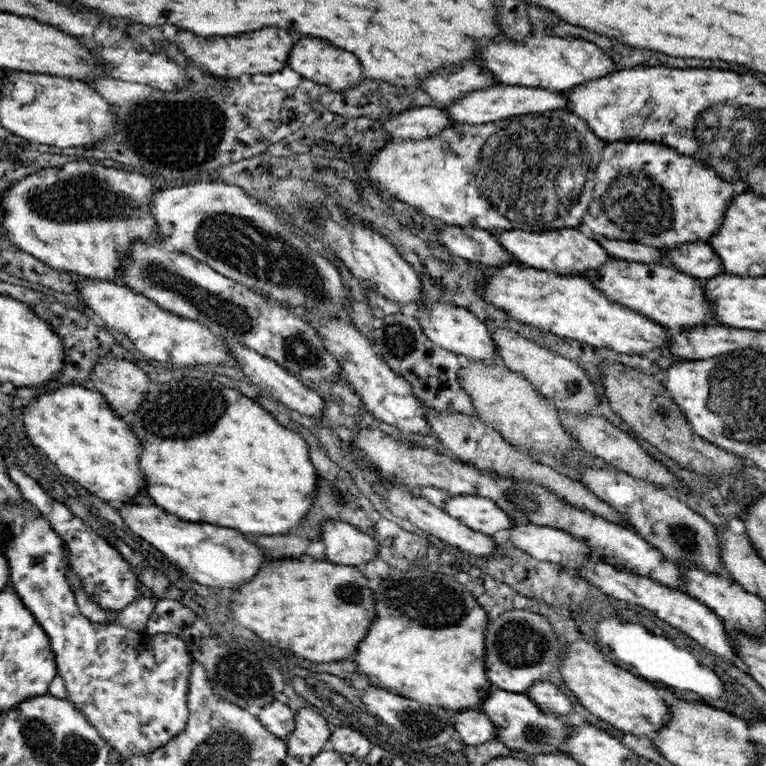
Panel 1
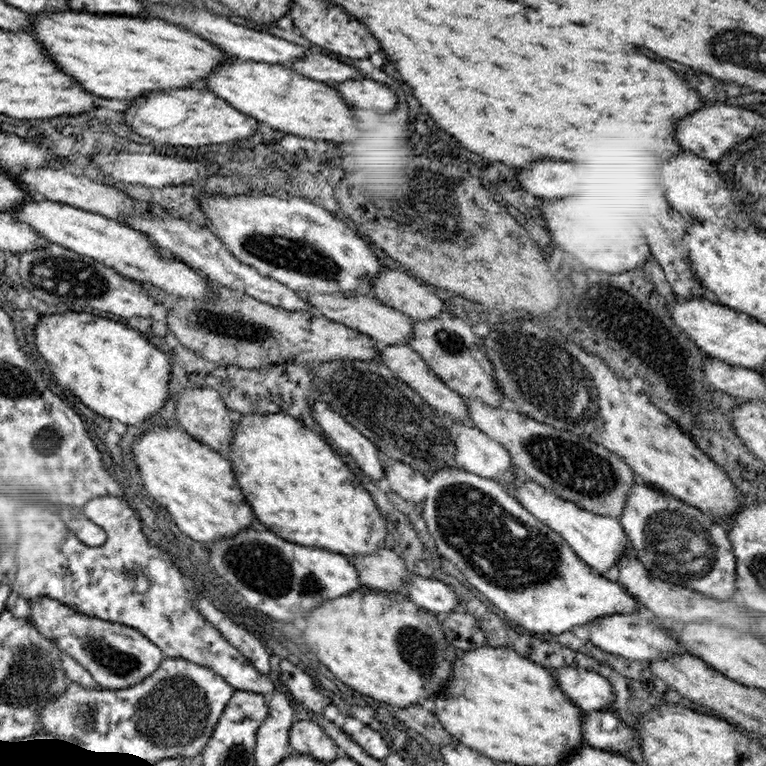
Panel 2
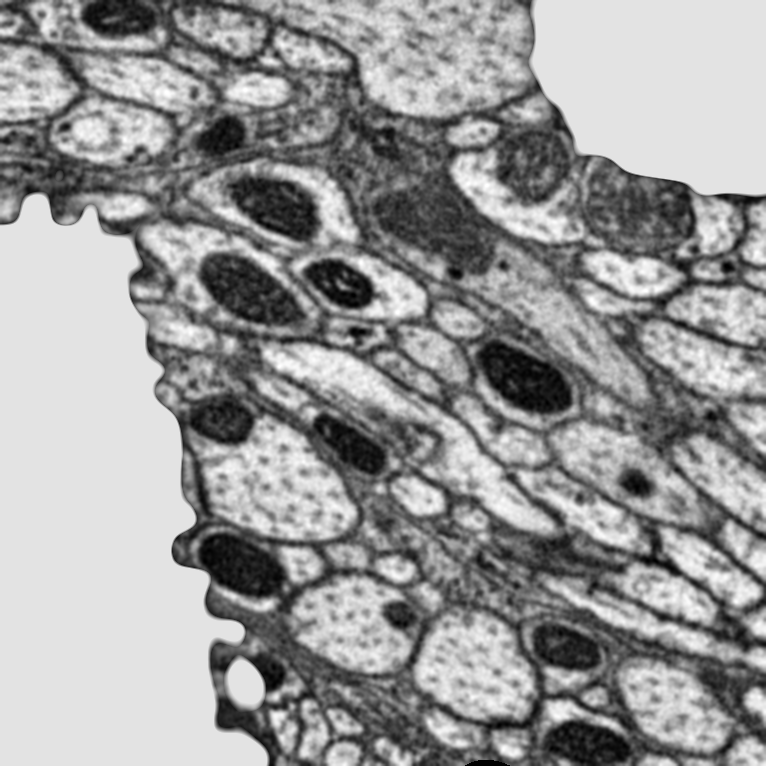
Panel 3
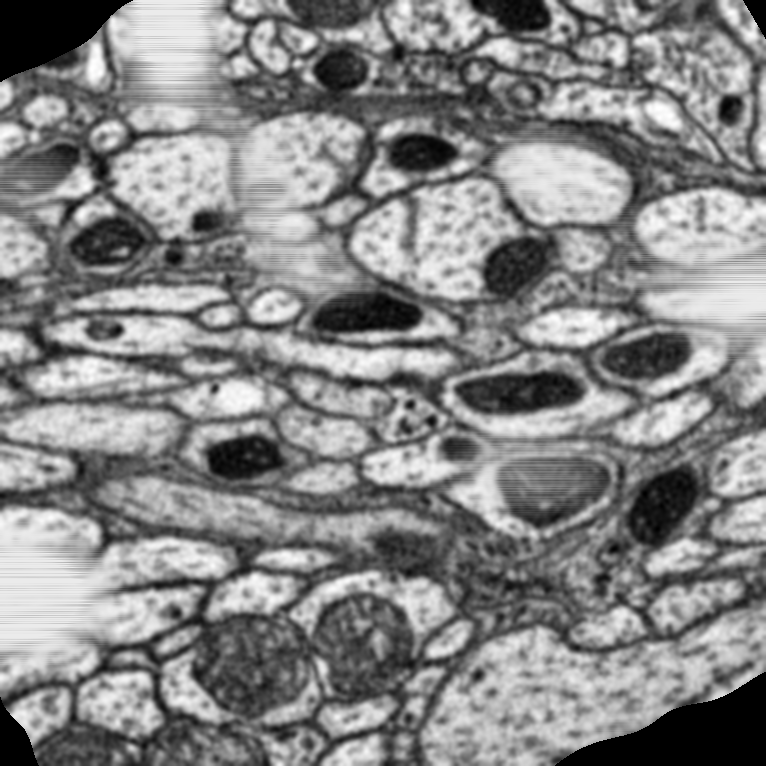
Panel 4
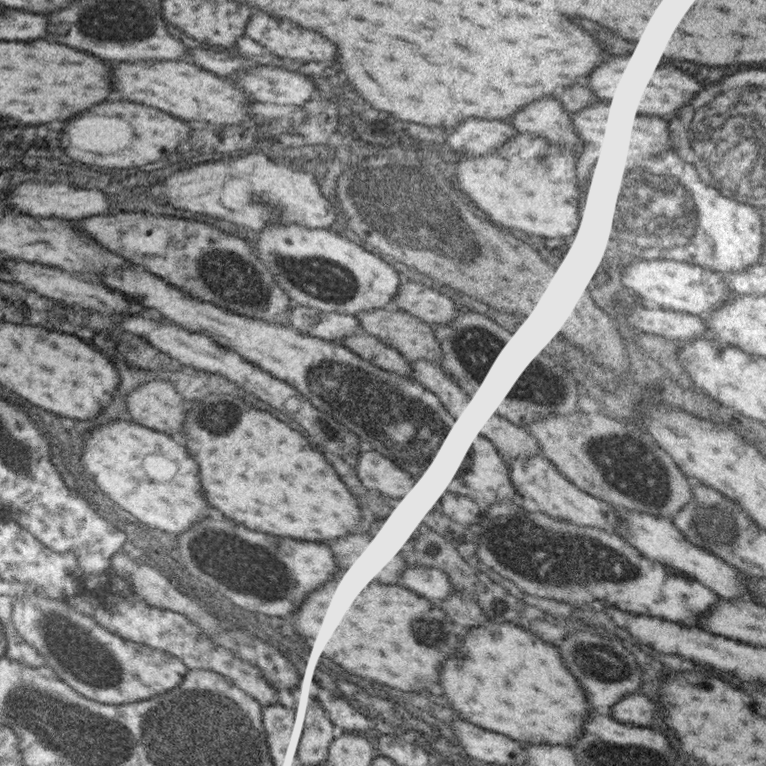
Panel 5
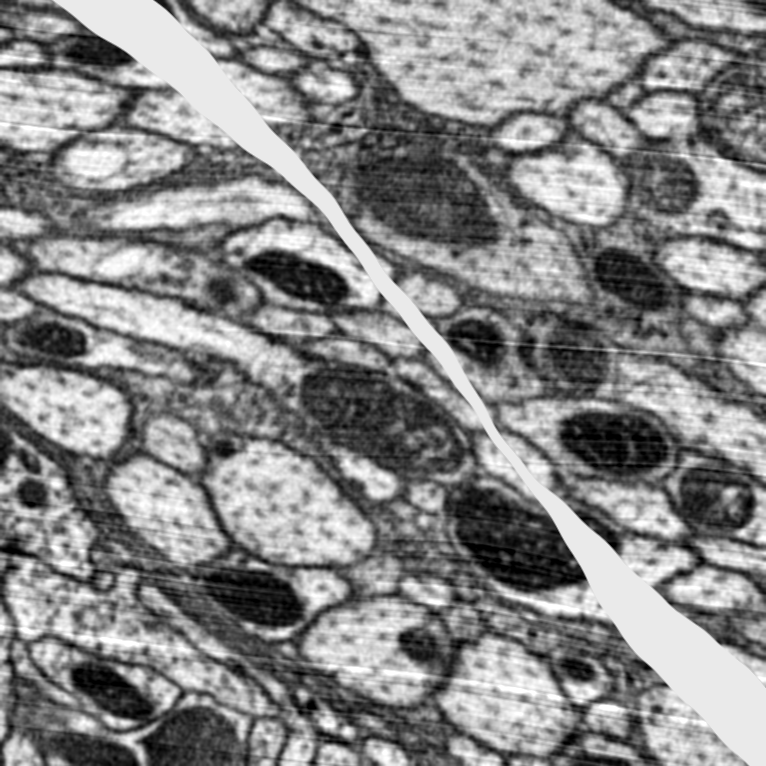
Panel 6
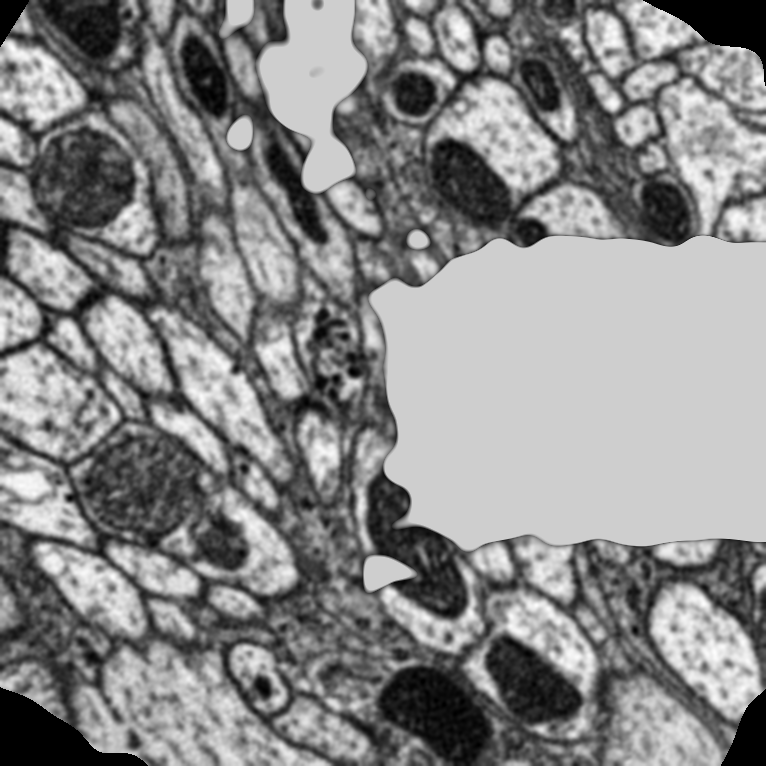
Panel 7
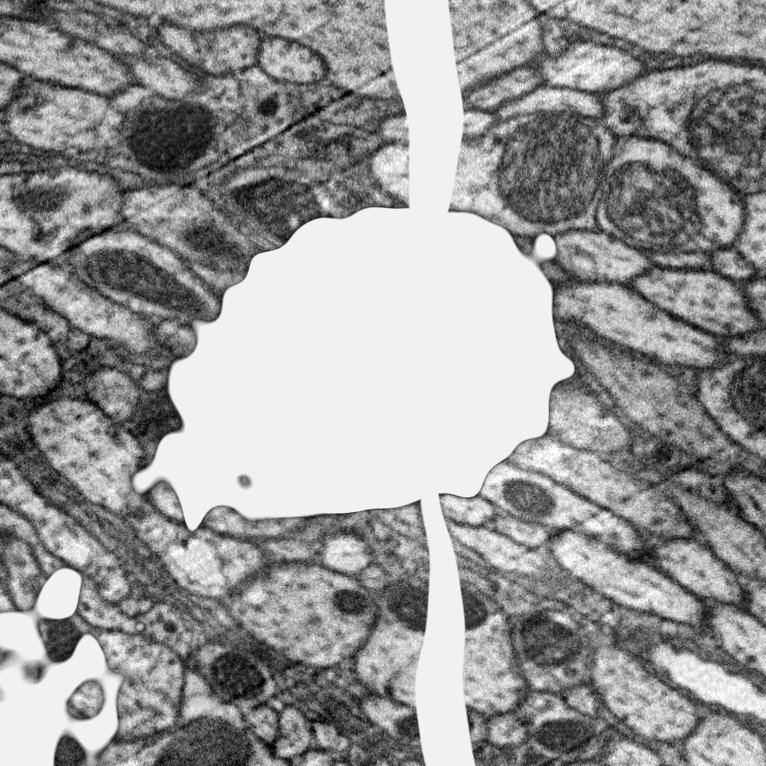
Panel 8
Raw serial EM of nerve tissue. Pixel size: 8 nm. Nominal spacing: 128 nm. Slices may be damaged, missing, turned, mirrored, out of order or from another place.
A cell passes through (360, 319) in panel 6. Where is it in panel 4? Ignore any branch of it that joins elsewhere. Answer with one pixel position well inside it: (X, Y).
(323, 435)

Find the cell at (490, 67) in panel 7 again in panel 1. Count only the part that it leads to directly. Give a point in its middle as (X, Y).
(470, 727)

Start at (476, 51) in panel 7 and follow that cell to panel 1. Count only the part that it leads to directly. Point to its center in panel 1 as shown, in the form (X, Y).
(518, 723)

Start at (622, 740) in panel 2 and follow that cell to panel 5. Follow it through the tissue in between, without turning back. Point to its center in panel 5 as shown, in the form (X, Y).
(635, 710)

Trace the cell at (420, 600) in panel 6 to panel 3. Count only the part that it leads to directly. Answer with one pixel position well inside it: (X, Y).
(400, 570)

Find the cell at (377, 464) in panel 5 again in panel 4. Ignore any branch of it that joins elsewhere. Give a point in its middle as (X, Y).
(274, 306)

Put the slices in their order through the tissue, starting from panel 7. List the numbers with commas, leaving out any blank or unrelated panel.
7, 1, 8, 4, 3, 5, 6, 2

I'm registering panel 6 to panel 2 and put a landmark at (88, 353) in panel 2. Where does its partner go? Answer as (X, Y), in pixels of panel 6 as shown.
(67, 406)

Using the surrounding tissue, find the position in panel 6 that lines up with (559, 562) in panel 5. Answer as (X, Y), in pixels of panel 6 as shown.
(537, 561)

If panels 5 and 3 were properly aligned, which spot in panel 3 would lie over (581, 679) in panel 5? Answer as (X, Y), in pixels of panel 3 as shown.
(559, 667)

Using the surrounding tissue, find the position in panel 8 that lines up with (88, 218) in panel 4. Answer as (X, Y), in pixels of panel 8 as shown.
(568, 674)

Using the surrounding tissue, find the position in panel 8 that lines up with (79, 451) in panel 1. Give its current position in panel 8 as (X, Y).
(64, 452)

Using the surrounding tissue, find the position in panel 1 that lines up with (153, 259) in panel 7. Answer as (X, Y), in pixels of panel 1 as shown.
(644, 367)

